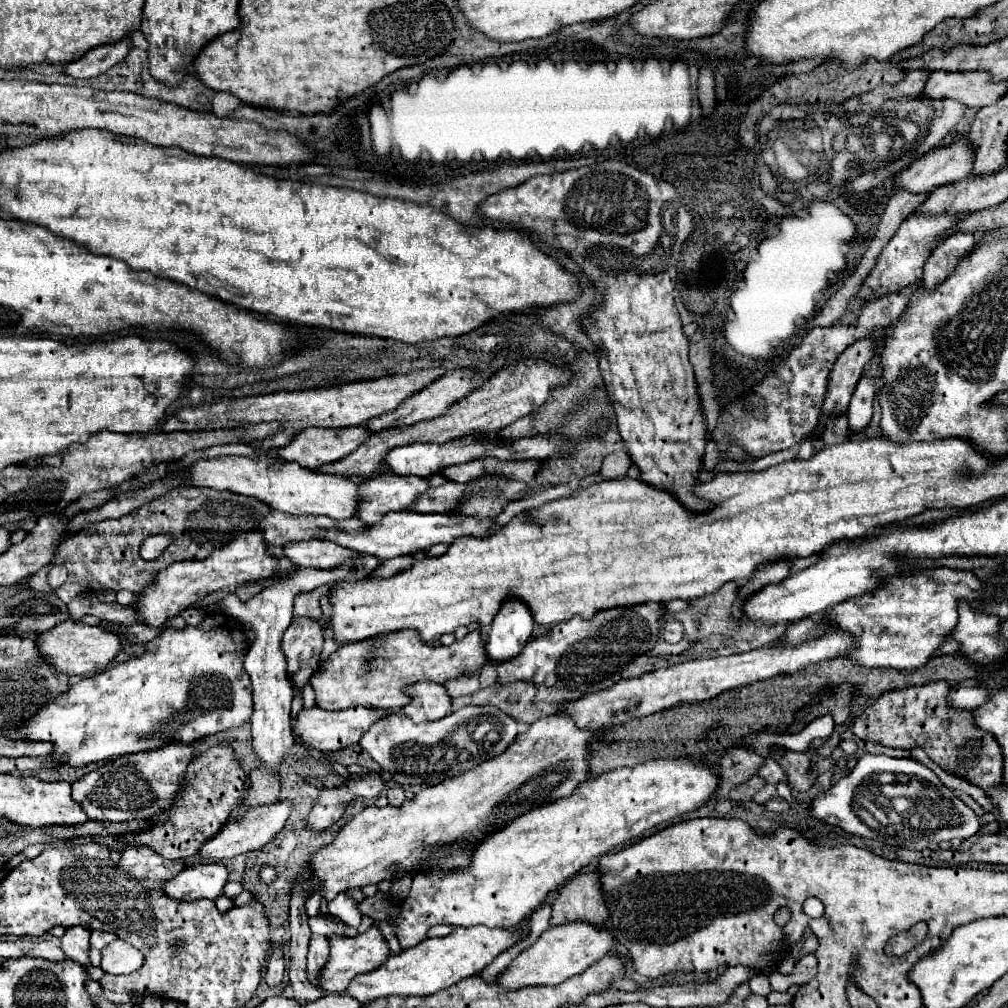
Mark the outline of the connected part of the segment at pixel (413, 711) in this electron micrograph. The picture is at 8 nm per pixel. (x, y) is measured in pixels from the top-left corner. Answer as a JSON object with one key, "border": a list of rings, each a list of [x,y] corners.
{"border":[[[415,683],[409,687],[409,695],[411,703],[403,707],[403,713],[413,723],[437,721],[451,713],[451,697],[439,683]]]}

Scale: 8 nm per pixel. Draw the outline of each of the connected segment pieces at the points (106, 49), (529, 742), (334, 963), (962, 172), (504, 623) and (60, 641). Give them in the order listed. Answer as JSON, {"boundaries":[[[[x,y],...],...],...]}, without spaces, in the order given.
{"boundaries":[[[[127,35],[121,41],[111,43],[111,45],[99,45],[95,49],[87,51],[81,59],[69,63],[65,71],[67,71],[67,75],[79,77],[79,79],[103,75],[109,67],[113,67],[115,63],[125,59],[125,55],[129,53],[129,47],[131,47],[131,35]]],[[[555,713],[531,723],[529,731],[519,735],[499,757],[455,779],[421,789],[403,807],[367,807],[341,827],[333,843],[307,857],[315,885],[323,883],[323,897],[331,901],[353,887],[469,865],[475,849],[487,837],[537,807],[569,797],[585,783],[591,777],[591,743],[603,731],[605,727],[579,729],[571,715]]],[[[371,925],[365,933],[359,933],[355,937],[339,937],[339,935],[329,935],[329,945],[331,945],[331,955],[327,961],[327,967],[323,969],[323,979],[321,979],[321,987],[331,991],[331,993],[345,993],[351,979],[355,975],[363,975],[369,971],[375,971],[377,967],[381,967],[389,957],[391,957],[391,949],[387,939],[383,937],[379,925]]],[[[967,139],[937,147],[899,173],[897,179],[893,179],[893,189],[927,195],[941,185],[955,183],[971,173],[971,155],[973,151],[969,149]]],[[[515,597],[505,599],[491,623],[487,655],[491,655],[499,663],[515,657],[531,637],[533,627],[535,619],[529,605]]],[[[75,621],[59,623],[59,627],[53,627],[51,631],[41,633],[37,645],[39,645],[41,655],[49,663],[53,663],[57,671],[67,673],[67,675],[85,675],[85,677],[105,671],[107,665],[121,651],[121,643],[115,633],[105,631],[101,627],[89,627],[83,623],[75,623]]]]}

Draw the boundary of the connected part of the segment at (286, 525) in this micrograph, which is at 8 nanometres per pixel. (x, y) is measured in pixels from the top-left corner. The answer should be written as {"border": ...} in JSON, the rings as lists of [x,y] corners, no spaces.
{"border":[[[275,511],[269,515],[261,525],[261,533],[265,535],[265,541],[269,545],[287,545],[287,543],[297,543],[297,541],[309,541],[309,539],[321,539],[323,533],[331,531],[327,527],[315,527],[307,529],[297,517],[279,513]]]}

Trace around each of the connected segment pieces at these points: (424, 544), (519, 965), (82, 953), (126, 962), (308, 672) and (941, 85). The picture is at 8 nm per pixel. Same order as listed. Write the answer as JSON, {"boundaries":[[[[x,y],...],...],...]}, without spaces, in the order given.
{"boundaries":[[[[393,511],[383,517],[383,523],[371,525],[371,531],[363,531],[363,535],[351,535],[345,531],[335,531],[335,535],[325,535],[327,541],[339,543],[347,549],[367,553],[377,557],[379,561],[387,561],[395,555],[409,555],[417,551],[425,551],[431,545],[447,543],[451,545],[459,537],[491,537],[501,527],[497,527],[495,517],[473,517],[473,515],[457,515],[457,513],[417,513],[417,511]]],[[[575,921],[567,925],[549,927],[541,937],[523,953],[519,953],[513,963],[503,971],[499,983],[507,989],[527,987],[527,985],[559,985],[565,979],[583,973],[595,961],[603,959],[615,945],[615,937],[607,925],[591,925],[587,921]]],[[[69,927],[65,931],[65,935],[61,937],[61,949],[65,953],[67,959],[87,967],[91,961],[89,961],[89,937],[91,937],[91,931],[85,929],[85,927]]],[[[117,939],[109,947],[105,947],[101,957],[103,957],[101,969],[111,975],[133,973],[145,963],[145,955],[137,947],[133,947],[131,943],[127,943],[123,939]]],[[[297,617],[283,635],[281,649],[287,657],[287,671],[295,685],[303,687],[315,673],[323,649],[323,625],[309,617]]],[[[931,71],[923,87],[923,95],[929,99],[955,99],[969,107],[983,107],[1003,97],[1007,83],[993,83],[991,75],[977,73],[947,73]]]]}

